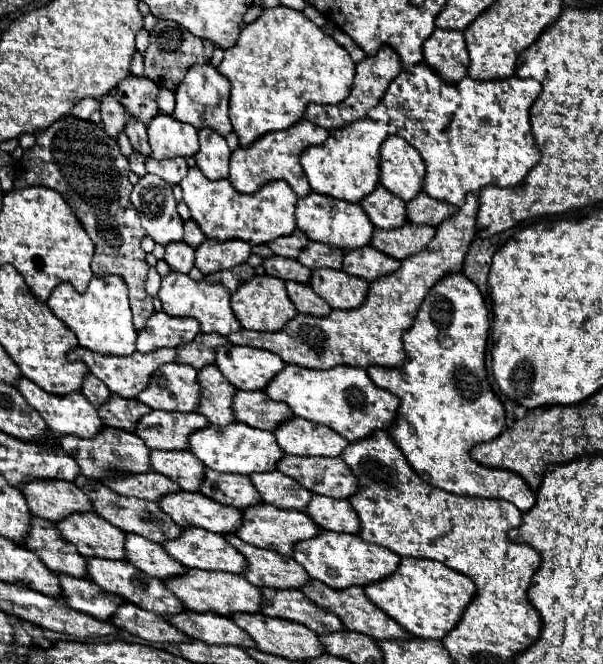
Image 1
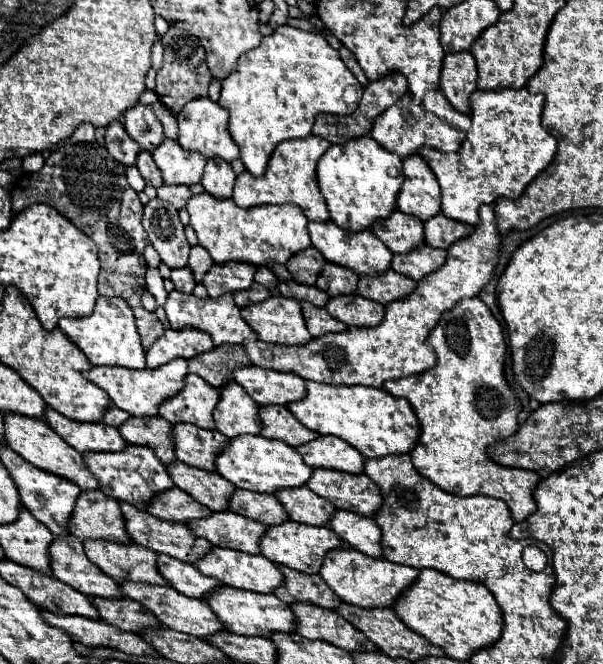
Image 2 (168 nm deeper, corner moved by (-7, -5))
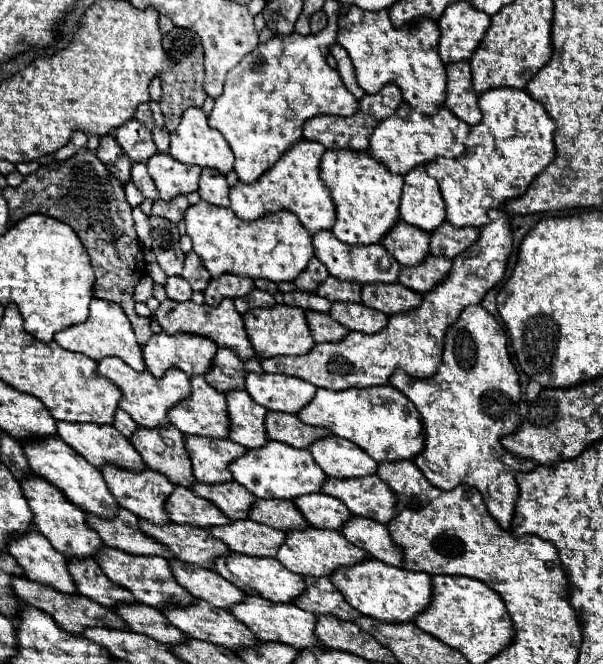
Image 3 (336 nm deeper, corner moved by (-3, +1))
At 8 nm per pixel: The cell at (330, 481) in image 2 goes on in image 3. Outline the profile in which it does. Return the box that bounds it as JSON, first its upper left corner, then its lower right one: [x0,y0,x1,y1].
[323,475,395,523]

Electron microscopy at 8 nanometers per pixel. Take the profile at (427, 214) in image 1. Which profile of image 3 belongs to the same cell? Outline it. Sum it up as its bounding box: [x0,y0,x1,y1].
[431,221,479,257]

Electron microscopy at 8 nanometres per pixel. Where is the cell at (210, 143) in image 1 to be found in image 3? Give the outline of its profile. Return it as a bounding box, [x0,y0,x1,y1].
[199,167,229,207]

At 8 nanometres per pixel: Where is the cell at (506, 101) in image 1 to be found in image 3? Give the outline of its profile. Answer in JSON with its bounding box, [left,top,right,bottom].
[417,87,555,227]

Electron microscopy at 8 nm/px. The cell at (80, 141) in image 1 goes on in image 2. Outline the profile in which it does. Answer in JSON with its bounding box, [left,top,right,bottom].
[11,141,163,349]

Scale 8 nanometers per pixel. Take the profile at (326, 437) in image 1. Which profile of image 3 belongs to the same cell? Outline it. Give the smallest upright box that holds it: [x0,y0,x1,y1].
[309,435,377,479]

